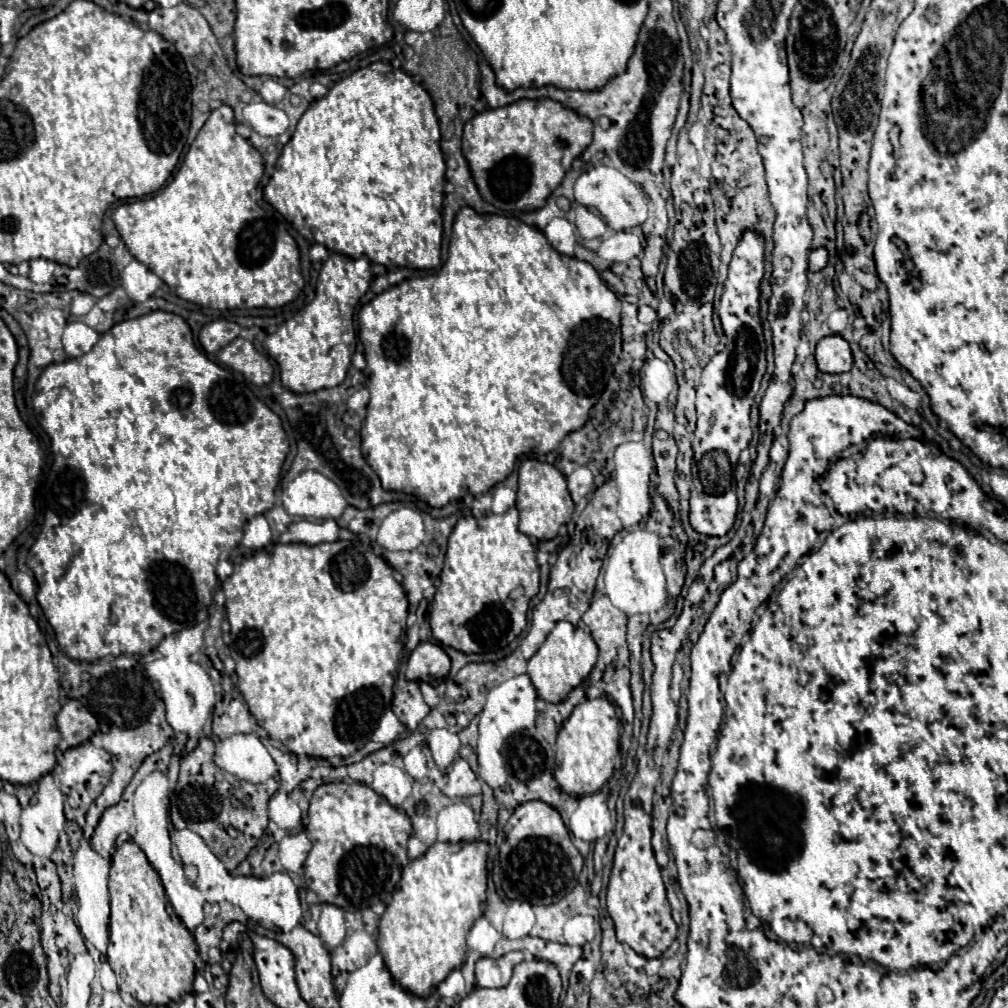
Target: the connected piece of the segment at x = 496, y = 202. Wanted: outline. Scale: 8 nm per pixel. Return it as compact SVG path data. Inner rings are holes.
M542 98L542 100L518 100L510 106L484 110L476 114L464 126L462 152L482 198L494 208L510 214L542 208L548 196L562 182L572 160L578 158L590 146L590 142L592 142L592 122L588 118L578 116L576 112L564 108L560 102Z

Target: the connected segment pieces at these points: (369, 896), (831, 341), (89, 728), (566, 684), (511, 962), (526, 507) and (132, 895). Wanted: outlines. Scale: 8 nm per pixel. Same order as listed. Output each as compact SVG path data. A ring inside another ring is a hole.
M330 782L316 788L310 808L306 836L312 842L312 850L304 862L304 882L310 890L316 892L320 902L336 904L344 910L368 908L376 902L388 902L392 892L400 882L402 868L410 862L406 856L406 842L412 834L412 822L408 814L400 808L394 808L378 796L370 786L356 782Z
M826 336L816 344L816 364L820 372L840 374L852 368L852 352L842 336Z
M68 700L62 706L62 710L56 716L56 724L62 738L72 748L84 744L98 730L96 718L78 700Z
M558 622L554 630L548 634L542 648L528 660L528 676L538 692L538 696L546 702L562 702L570 694L572 688L576 688L594 668L598 658L596 642L590 634L580 630L578 626L572 626L570 622Z
M520 950L508 952L506 956L492 960L492 958L480 958L476 962L476 984L482 988L502 988L512 978L512 970L516 964L524 960L524 954Z
M526 458L518 470L518 498L516 508L520 512L520 532L538 540L552 540L558 528L572 518L574 502L566 488L566 478L558 468L534 458Z
M130 840L124 842L120 848L116 848L116 854L112 856L109 891L112 916L110 916L109 924L108 964L118 978L120 992L130 994L134 1000L138 1000L144 1006L150 1006L150 1004L168 1006L170 1002L178 1002L186 994L192 994L192 982L194 982L194 974L196 974L194 960L198 956L194 936L180 922L172 904L168 902L160 876L148 864L144 852Z

